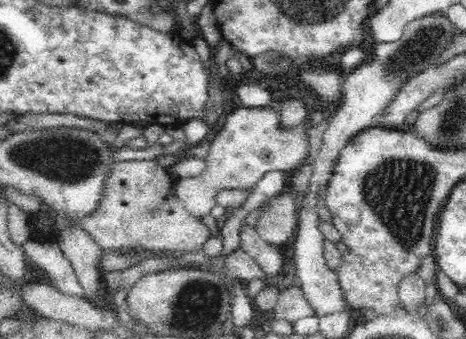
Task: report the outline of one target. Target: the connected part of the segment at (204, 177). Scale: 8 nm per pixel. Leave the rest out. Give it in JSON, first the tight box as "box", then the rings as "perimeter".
{"box":[174,104,310,217],"perimeter":[[[279,104],[267,108],[245,108],[241,106],[226,116],[223,128],[208,141],[211,150],[205,160],[205,168],[195,178],[184,178],[174,183],[175,194],[191,217],[207,216],[217,206],[215,195],[223,189],[245,190],[255,186],[267,172],[295,170],[308,155],[310,142],[308,130],[309,119],[297,126],[282,128],[280,126]]]}

